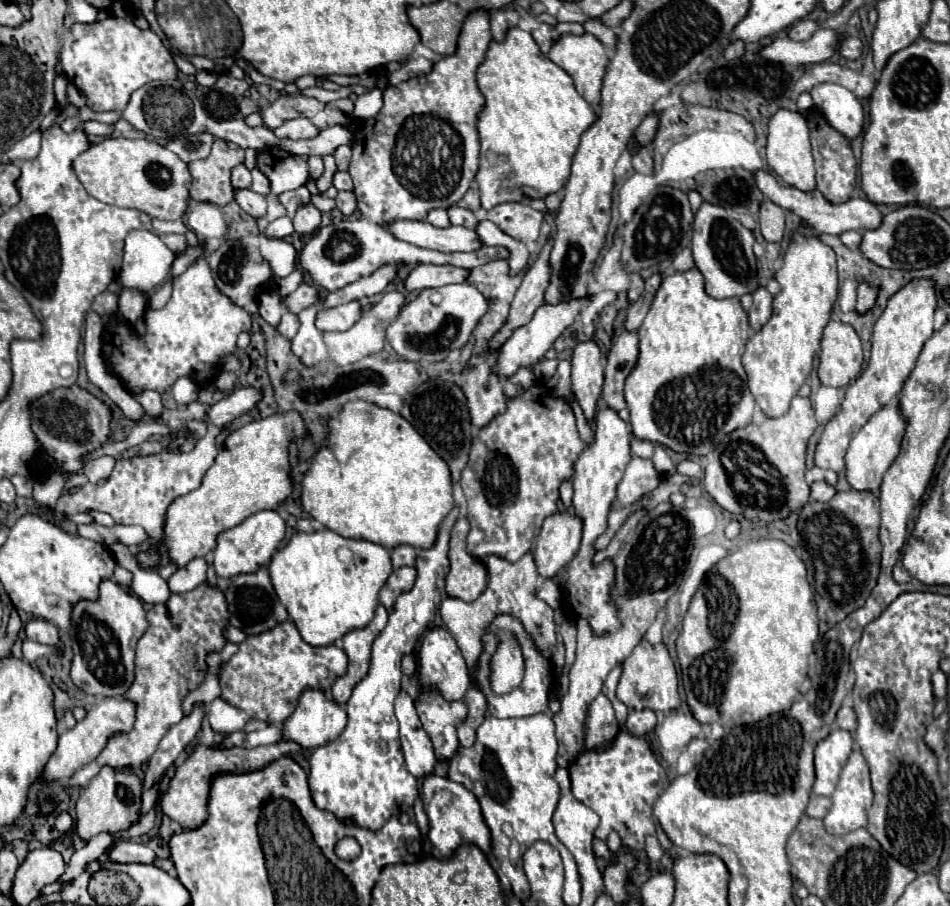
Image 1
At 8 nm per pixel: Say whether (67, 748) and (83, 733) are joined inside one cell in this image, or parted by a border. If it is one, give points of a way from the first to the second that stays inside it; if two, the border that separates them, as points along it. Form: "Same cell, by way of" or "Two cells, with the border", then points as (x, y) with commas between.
Same cell, by way of (75, 741)

